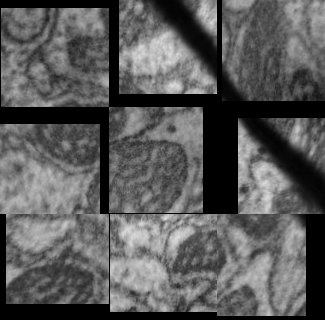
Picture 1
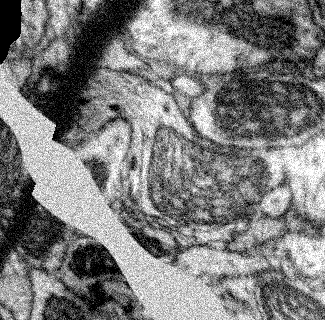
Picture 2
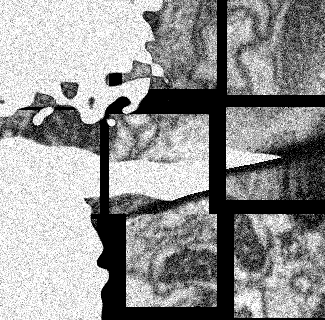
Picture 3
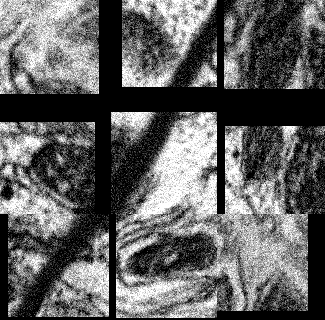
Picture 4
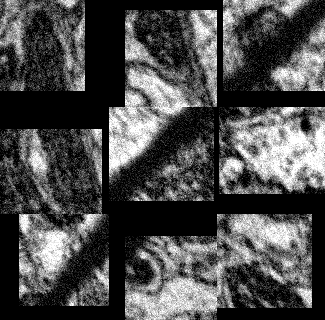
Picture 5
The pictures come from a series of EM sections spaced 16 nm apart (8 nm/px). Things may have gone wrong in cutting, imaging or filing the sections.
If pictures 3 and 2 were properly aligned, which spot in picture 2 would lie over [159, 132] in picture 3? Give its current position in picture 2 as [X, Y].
[171, 96]

